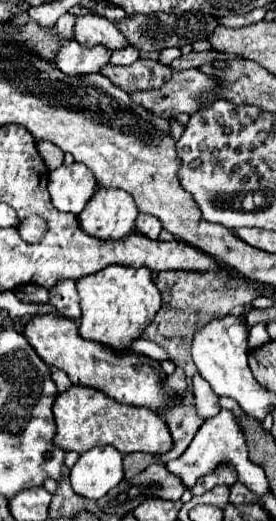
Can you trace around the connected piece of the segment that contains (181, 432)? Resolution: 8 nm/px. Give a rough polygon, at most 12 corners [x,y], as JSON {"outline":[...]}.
{"outline":[[191,385],[183,403],[165,413],[173,449],[155,457],[163,465],[187,449],[205,423],[195,411]]}

